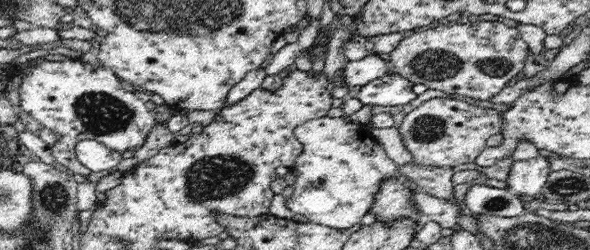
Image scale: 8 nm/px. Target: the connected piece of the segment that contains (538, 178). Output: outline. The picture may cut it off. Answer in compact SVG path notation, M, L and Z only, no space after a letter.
M537 156L529 160L512 163L506 189L512 191L519 198L522 195L538 197L545 185L550 172L550 164L545 156Z

